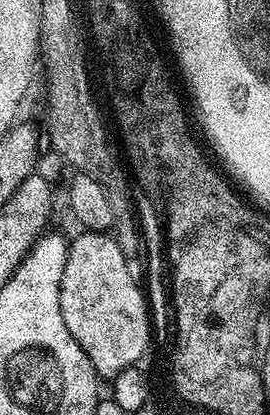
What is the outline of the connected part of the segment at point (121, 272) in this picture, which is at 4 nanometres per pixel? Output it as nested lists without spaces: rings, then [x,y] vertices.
[[[85,230],[77,239],[69,242],[69,251],[63,264],[59,288],[59,308],[63,316],[63,324],[67,324],[67,332],[75,336],[79,348],[87,352],[98,375],[106,380],[116,378],[117,374],[127,369],[128,366],[137,366],[140,358],[145,354],[145,349],[151,346],[148,336],[151,321],[147,294],[142,287],[141,290],[137,287],[136,280],[129,274],[132,274],[131,268],[112,233]]]

